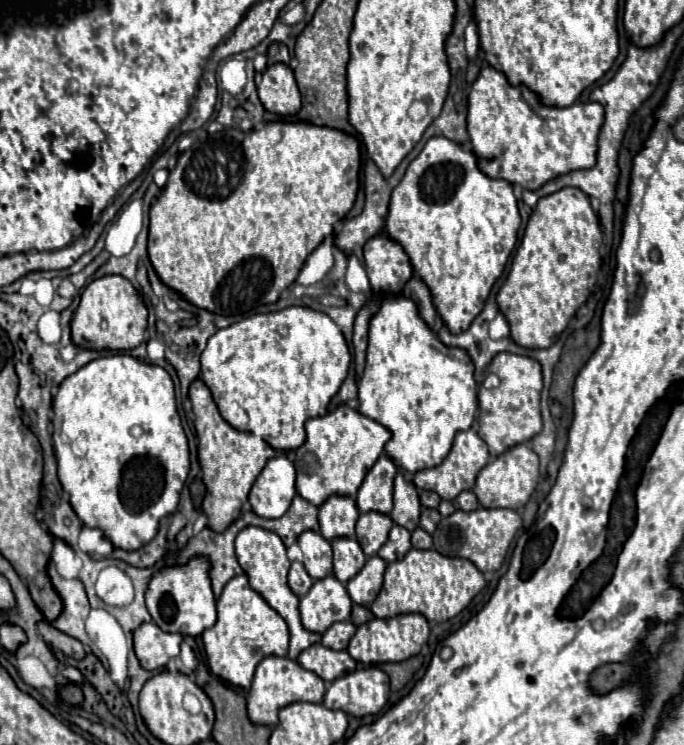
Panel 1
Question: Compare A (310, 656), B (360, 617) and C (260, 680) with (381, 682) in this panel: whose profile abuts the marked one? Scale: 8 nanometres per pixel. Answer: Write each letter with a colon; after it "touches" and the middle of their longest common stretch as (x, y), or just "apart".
A: touches (341, 676)
B: apart
C: touches (324, 694)

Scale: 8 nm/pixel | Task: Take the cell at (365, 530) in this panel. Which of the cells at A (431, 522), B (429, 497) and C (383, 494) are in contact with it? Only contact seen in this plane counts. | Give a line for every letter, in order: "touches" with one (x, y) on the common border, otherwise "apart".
A: apart
B: apart
C: touches (375, 511)

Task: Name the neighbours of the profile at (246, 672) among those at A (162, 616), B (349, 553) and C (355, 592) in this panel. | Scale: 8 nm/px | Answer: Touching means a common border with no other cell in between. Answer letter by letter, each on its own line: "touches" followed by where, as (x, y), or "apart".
A: touches (216, 617)
B: apart
C: apart

